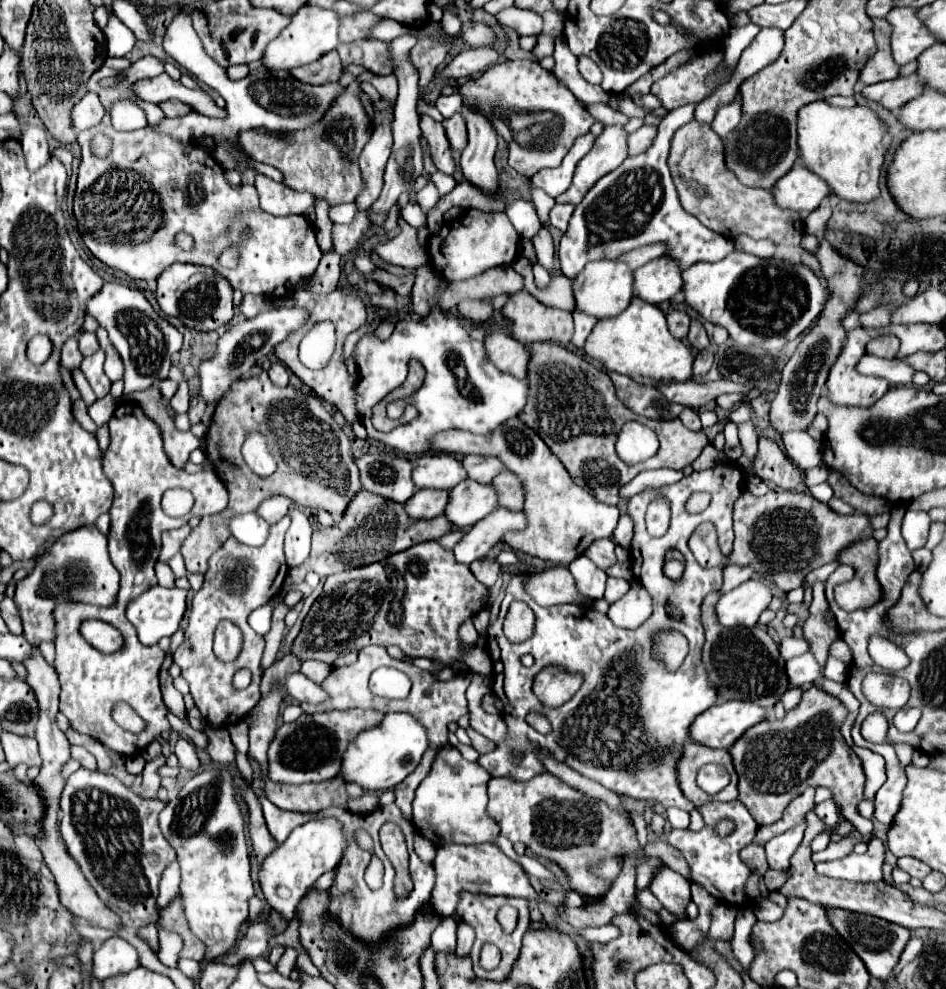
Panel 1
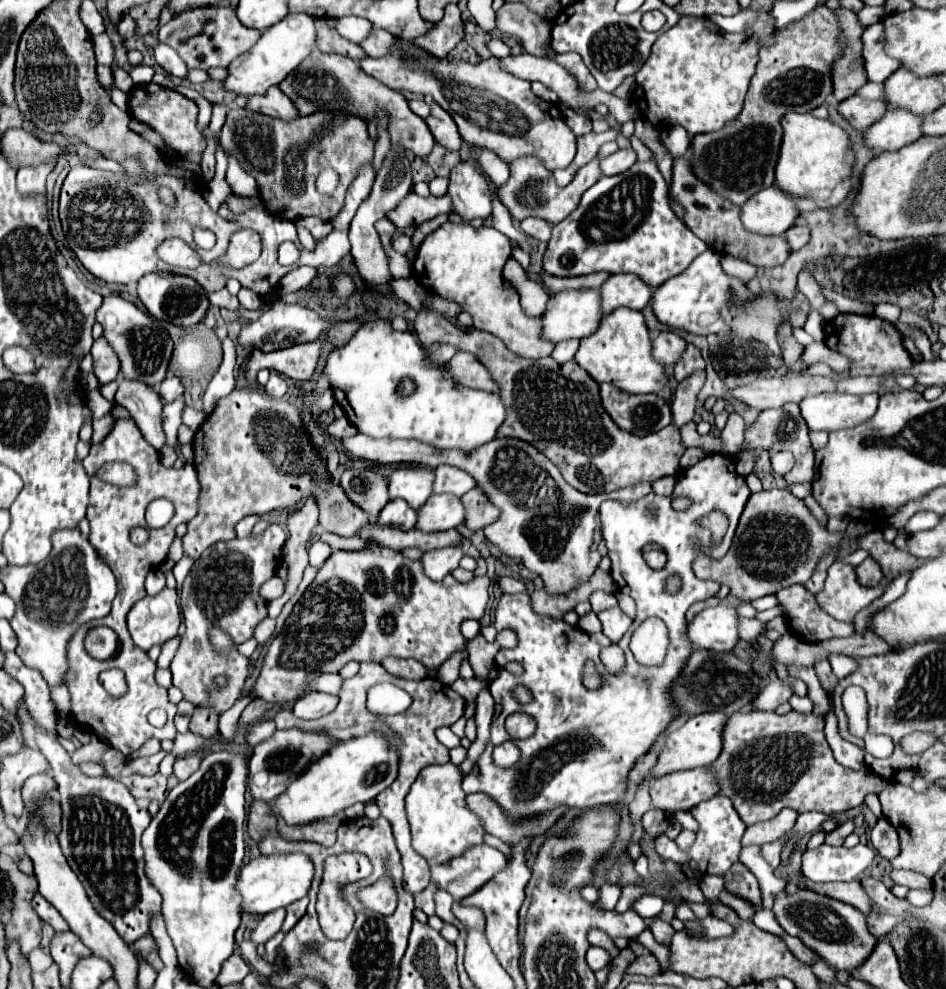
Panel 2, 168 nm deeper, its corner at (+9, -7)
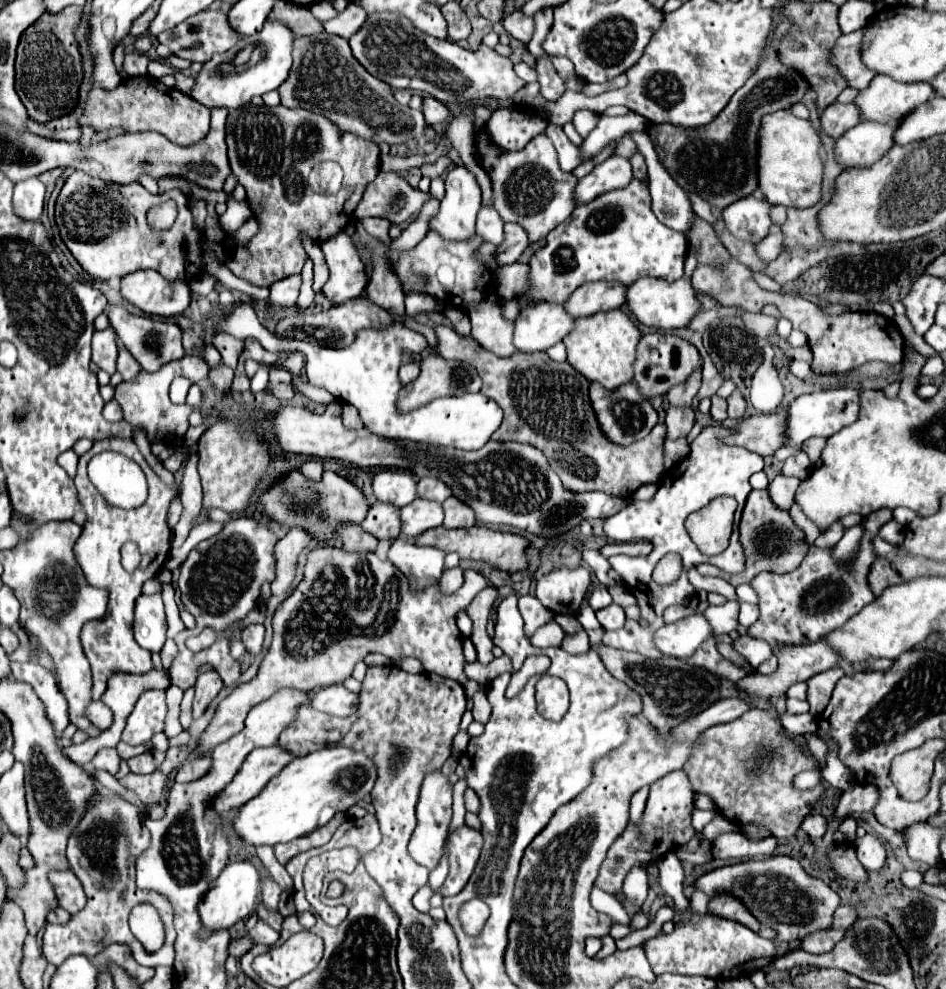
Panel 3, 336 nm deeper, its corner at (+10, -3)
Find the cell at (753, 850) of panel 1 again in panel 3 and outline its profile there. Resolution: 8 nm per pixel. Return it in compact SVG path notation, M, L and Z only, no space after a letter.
M717 895L709 901L709 909L707 911L713 911L713 915L721 915L725 919L733 919L745 927L749 927L751 931L759 933L759 921L745 909L745 905L731 897L731 895Z

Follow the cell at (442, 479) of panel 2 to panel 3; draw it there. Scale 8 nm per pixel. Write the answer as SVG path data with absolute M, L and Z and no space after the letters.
M423 477L417 483L417 495L429 501L437 501L443 503L447 497L451 497L449 487L441 481L441 479L433 479L433 477Z

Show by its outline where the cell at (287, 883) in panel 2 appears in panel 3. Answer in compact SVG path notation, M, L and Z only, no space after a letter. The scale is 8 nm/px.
M249 861L227 863L227 867L215 879L215 885L205 893L205 899L201 899L201 905L197 907L203 923L201 935L209 935L209 931L217 929L229 929L237 921L247 919L255 911L257 901L261 901L261 875L255 871L255 867Z

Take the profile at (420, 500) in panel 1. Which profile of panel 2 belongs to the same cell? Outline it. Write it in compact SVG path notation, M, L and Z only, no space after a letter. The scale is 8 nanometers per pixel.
M394 499L390 501L380 517L378 517L378 523L380 525L392 525L392 527L398 527L402 531L410 531L416 527L416 521L418 521L418 511L414 511L406 501L402 499Z

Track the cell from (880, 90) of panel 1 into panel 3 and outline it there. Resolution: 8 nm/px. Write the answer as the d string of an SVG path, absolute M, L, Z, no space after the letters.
M833 103L821 113L821 129L833 139L839 139L845 131L855 127L859 121L861 121L861 113L853 103L849 105Z

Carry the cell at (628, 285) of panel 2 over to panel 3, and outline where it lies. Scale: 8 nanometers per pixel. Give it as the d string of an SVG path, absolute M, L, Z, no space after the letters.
M595 281L595 283L585 283L577 287L563 307L573 315L575 319L579 317L589 317L599 311L611 311L617 309L625 303L625 285L621 283L609 283L609 281Z

